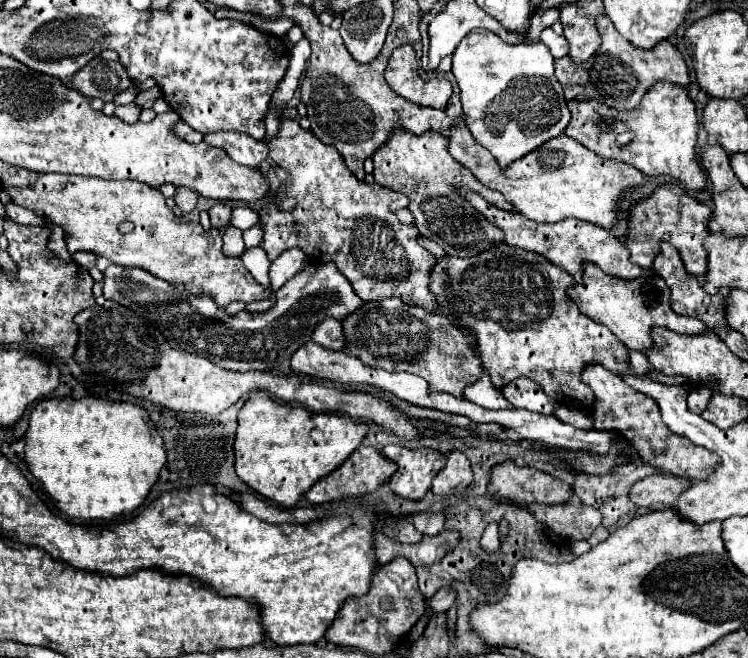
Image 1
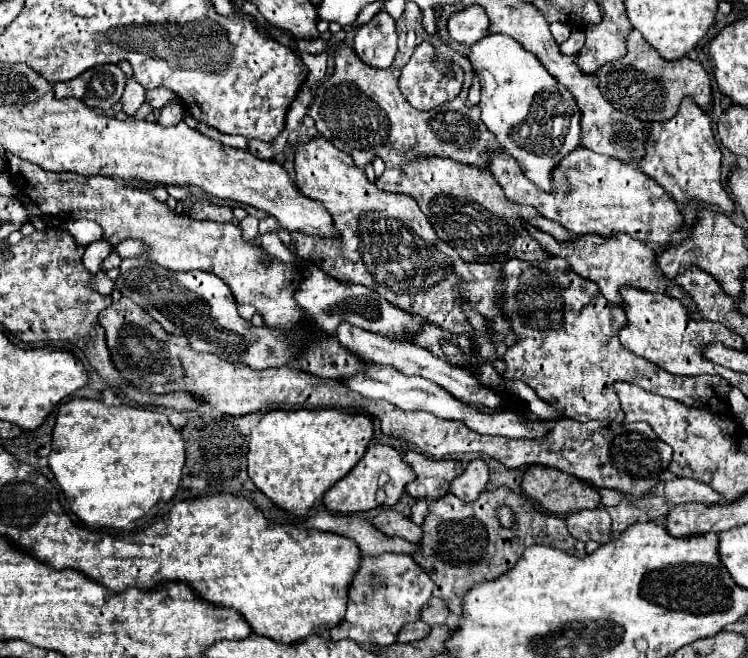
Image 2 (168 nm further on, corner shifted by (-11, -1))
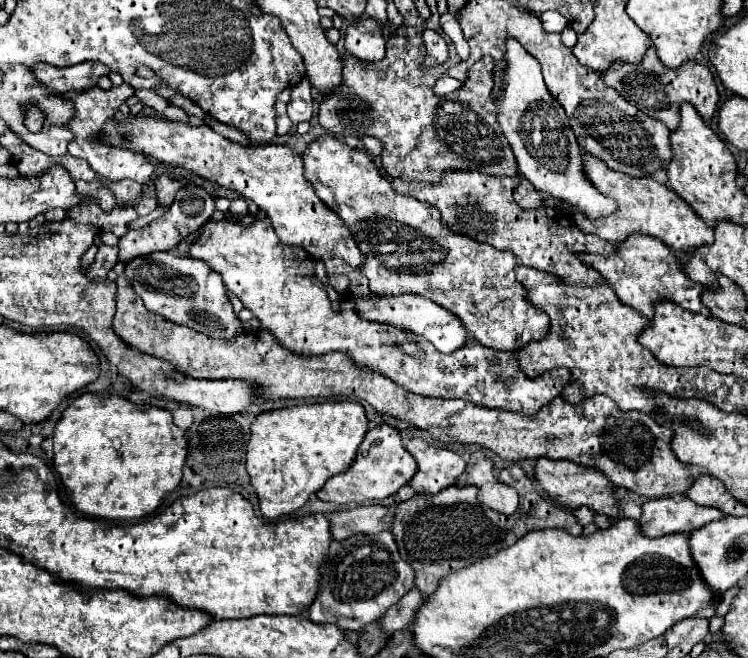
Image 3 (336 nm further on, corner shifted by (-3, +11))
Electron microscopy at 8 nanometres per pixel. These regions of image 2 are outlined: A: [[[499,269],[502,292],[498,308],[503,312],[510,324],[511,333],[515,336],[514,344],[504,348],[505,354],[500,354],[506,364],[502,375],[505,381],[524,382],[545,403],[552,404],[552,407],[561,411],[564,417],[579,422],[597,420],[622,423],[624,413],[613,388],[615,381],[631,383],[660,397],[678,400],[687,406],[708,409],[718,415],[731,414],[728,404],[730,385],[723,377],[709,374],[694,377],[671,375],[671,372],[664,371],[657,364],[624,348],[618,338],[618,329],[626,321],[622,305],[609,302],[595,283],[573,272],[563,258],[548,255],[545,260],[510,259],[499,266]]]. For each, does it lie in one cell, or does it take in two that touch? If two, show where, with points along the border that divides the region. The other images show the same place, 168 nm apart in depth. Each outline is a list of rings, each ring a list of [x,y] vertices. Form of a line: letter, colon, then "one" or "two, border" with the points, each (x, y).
A: one

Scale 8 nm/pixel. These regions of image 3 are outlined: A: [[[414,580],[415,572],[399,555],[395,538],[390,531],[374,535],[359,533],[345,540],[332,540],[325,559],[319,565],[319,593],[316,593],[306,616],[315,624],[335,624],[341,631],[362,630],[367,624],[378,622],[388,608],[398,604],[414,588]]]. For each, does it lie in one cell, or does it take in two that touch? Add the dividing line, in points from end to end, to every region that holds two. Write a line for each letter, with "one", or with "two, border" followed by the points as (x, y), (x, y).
A: one

